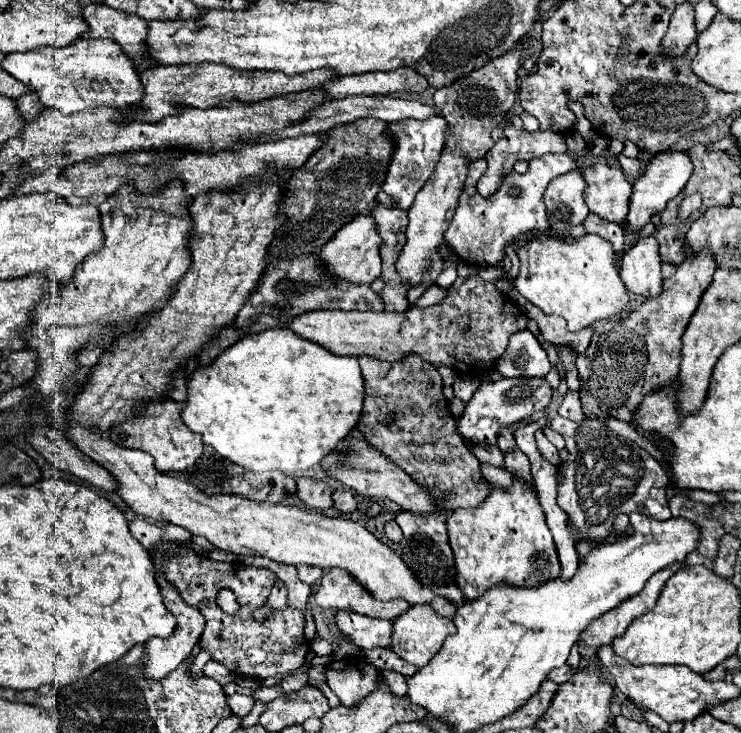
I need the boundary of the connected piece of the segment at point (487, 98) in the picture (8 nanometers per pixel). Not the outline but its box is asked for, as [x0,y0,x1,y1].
[396,50,518,286]

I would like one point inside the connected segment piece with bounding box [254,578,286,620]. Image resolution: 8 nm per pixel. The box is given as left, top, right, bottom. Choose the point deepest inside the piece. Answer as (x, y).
(278, 597)

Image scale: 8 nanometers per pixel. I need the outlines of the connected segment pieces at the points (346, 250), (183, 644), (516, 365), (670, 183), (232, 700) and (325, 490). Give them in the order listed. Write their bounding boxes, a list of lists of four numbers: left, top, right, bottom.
[[320,212,382,284],[146,558,204,680],[496,330,550,378],[618,150,694,256],[228,694,254,716],[296,478,332,512]]

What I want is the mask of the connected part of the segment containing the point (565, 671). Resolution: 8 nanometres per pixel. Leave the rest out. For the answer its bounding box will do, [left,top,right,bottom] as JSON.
[546,666,574,684]

